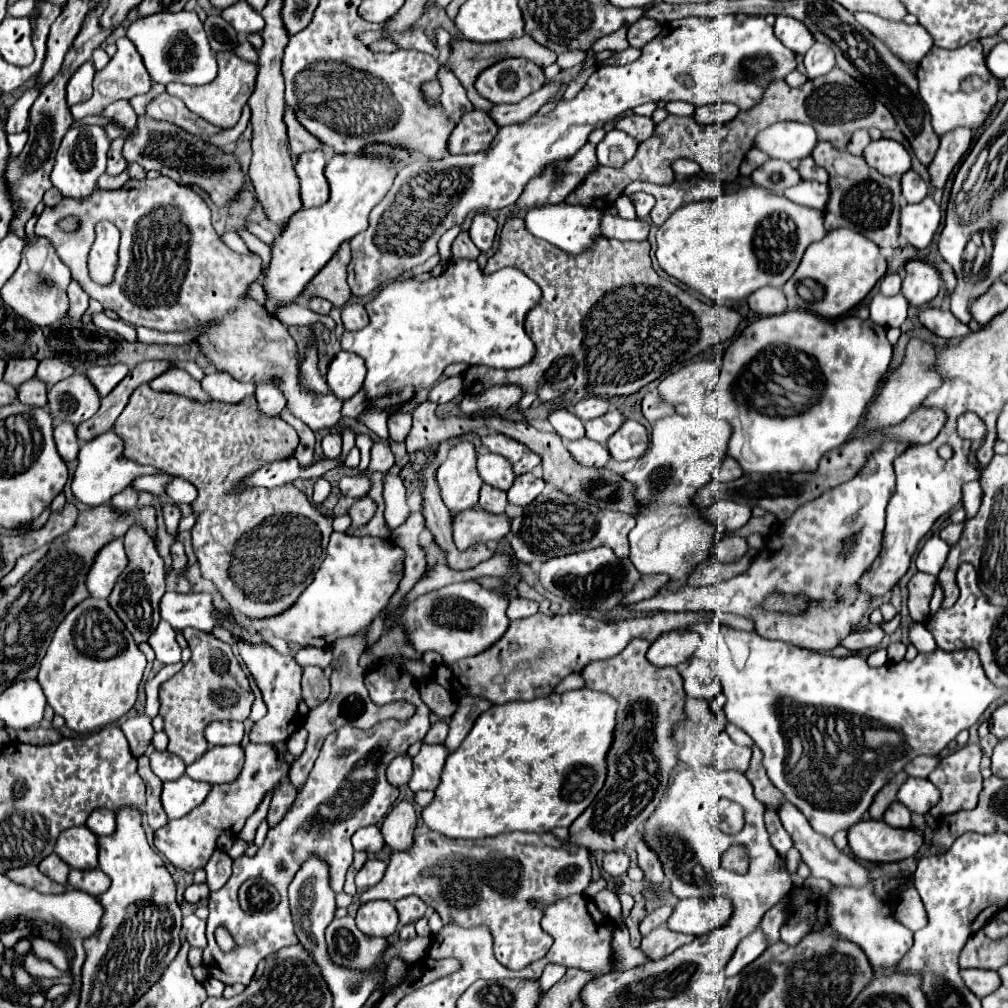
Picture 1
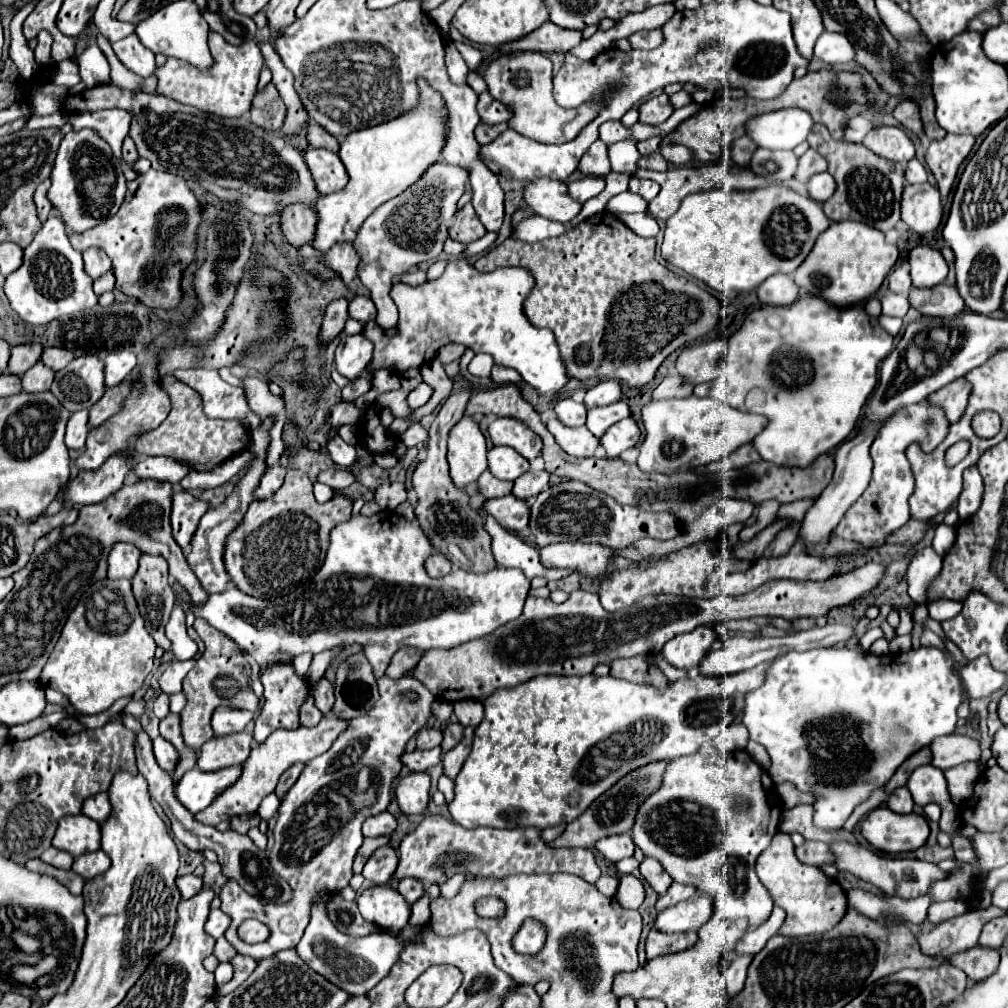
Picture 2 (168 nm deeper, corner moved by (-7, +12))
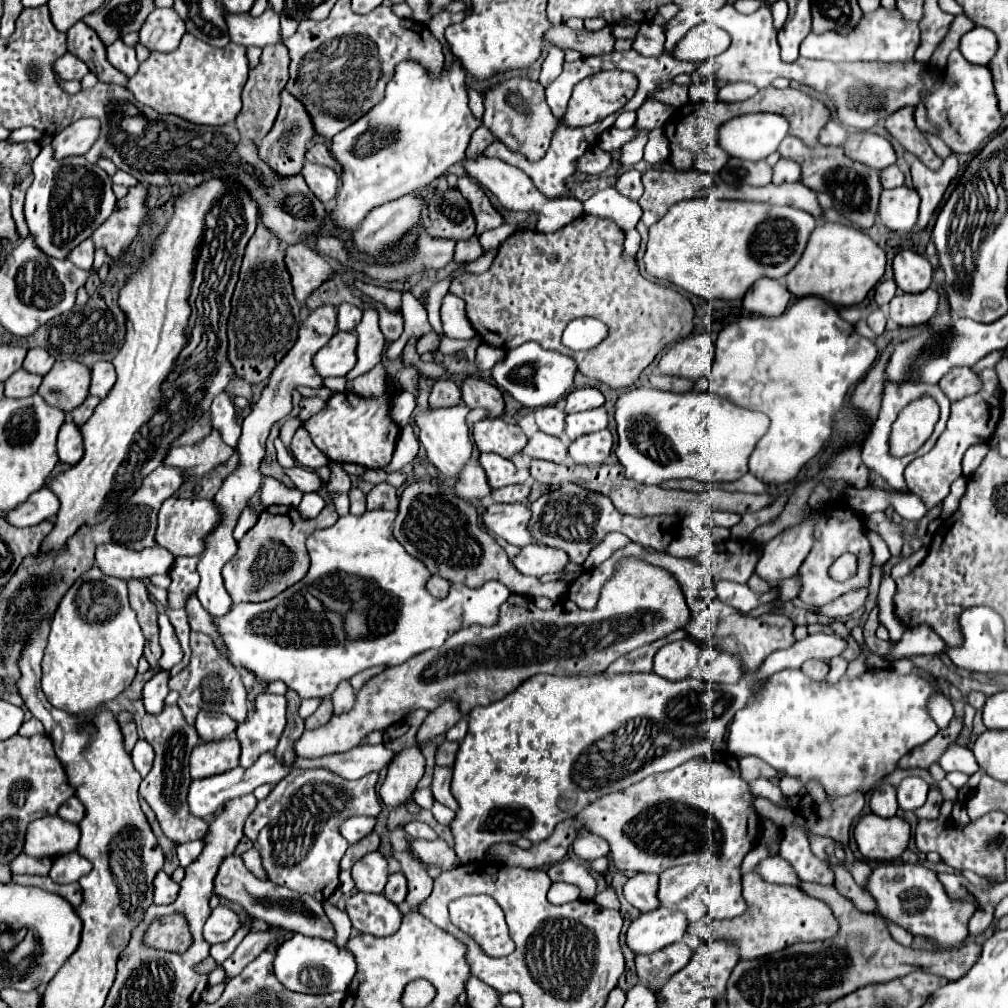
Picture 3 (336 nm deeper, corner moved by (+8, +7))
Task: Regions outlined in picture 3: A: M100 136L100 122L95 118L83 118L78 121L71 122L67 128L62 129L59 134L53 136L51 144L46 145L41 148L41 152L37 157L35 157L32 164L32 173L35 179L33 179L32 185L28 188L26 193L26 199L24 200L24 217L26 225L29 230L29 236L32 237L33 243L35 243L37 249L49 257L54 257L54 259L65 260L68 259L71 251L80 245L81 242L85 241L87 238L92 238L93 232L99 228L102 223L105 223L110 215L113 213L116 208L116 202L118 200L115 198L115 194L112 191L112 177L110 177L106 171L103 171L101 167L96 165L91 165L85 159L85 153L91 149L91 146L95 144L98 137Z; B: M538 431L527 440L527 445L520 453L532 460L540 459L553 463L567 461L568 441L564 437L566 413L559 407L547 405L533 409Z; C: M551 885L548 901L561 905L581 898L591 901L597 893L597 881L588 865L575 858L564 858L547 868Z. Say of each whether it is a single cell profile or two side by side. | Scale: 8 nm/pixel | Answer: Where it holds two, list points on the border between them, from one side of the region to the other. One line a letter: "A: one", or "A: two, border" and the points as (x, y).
A: two, border (51, 144), (50, 146), (55, 158), (73, 155), (84, 156)
B: two, border (538, 431), (541, 430), (547, 434), (562, 438)
C: two, border (552, 882), (564, 881), (573, 884), (579, 890), (582, 897)

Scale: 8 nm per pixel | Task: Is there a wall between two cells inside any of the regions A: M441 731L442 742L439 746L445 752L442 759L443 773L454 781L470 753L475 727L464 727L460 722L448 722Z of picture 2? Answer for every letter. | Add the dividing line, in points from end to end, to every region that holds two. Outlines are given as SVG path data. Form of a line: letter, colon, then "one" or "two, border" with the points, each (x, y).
A: two, border (465, 727), (459, 742), (445, 752)

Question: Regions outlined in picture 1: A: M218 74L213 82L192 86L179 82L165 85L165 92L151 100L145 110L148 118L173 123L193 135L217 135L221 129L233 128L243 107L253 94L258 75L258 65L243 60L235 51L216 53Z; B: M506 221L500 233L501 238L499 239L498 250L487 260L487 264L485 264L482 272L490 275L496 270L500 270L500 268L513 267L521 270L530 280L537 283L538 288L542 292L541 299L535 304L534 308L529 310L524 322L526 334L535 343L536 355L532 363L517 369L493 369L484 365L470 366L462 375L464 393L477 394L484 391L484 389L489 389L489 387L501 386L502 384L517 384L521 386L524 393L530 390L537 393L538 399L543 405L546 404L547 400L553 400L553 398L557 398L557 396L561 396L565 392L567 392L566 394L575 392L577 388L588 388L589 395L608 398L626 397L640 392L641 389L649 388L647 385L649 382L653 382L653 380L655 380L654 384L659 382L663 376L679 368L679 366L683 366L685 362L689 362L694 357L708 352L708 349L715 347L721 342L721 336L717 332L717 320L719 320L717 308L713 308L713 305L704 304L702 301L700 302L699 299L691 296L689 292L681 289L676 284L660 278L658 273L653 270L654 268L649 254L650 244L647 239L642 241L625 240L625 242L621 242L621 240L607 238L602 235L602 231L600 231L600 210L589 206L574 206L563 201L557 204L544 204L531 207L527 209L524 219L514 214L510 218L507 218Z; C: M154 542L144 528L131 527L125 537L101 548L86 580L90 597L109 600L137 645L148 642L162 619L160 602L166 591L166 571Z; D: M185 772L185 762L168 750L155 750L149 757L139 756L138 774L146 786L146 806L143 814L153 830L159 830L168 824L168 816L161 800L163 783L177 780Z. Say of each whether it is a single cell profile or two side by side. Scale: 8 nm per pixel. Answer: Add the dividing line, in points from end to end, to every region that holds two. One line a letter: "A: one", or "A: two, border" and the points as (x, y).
A: two, border (165, 91), (179, 98), (194, 113), (220, 129)
B: two, border (524, 219), (526, 228), (536, 237), (541, 237), (572, 254), (588, 248), (602, 235)
C: two, border (122, 539), (128, 564), (115, 582), (107, 596), (108, 598)
D: two, border (148, 757), (149, 767), (163, 782)

